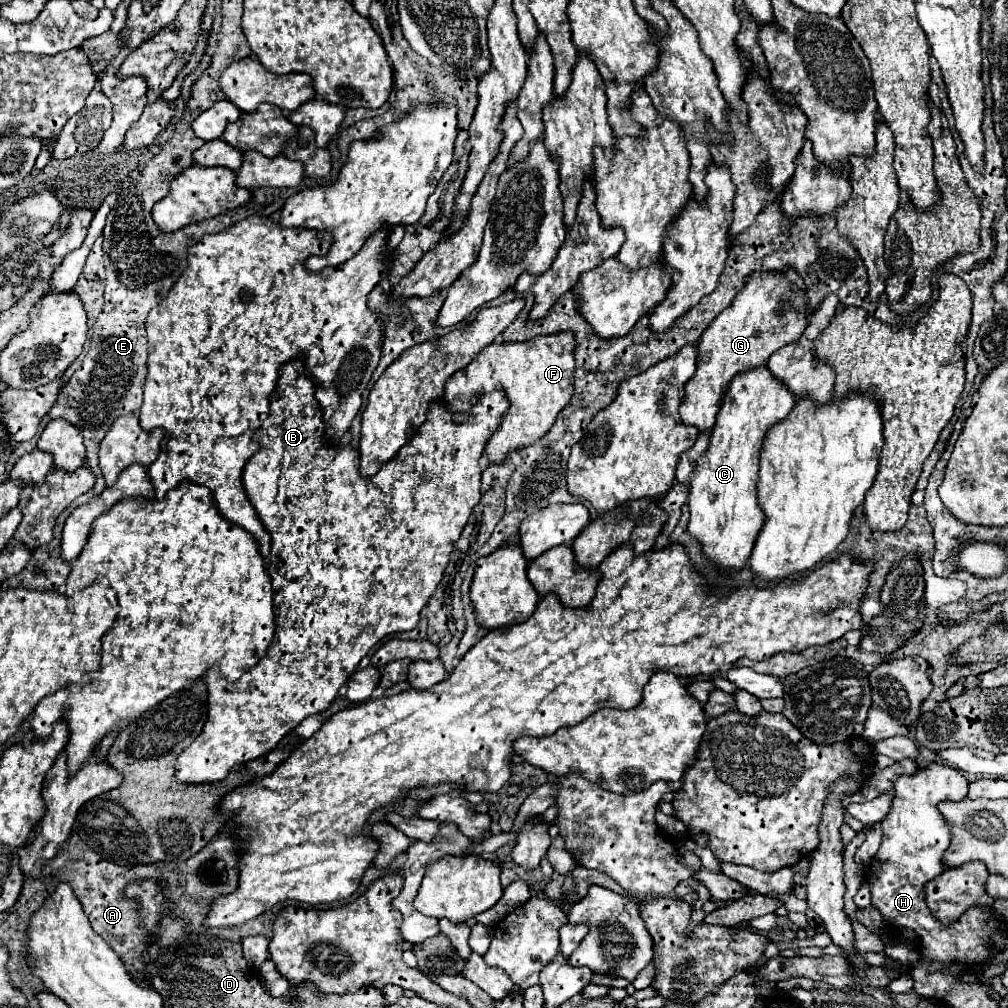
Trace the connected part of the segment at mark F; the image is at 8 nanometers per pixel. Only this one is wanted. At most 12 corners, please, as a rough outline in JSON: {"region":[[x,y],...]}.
{"region":[[570,331],[492,343],[448,379],[470,411],[510,409],[486,447],[500,465],[540,441],[574,391]]}

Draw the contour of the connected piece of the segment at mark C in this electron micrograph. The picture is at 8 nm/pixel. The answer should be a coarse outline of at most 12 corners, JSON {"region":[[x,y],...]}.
{"region":[[736,375],[688,493],[688,533],[720,571],[750,561],[766,513],[762,443],[796,399]]}

